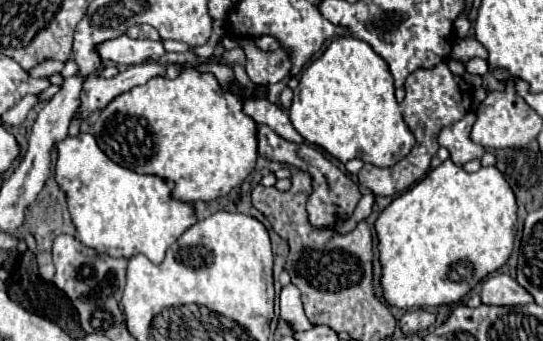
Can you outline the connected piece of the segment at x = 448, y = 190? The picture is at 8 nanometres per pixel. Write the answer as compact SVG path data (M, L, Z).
M448 158L430 170L424 180L394 198L376 220L384 298L398 308L430 308L460 302L484 276L508 262L516 236L516 208L516 196L496 166L486 166L470 174Z

